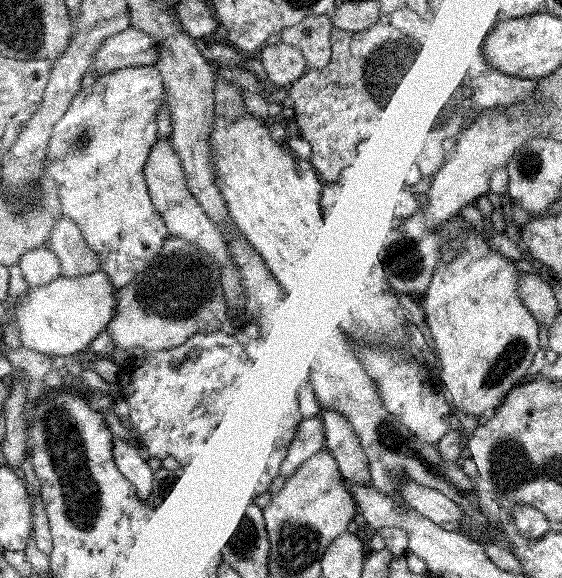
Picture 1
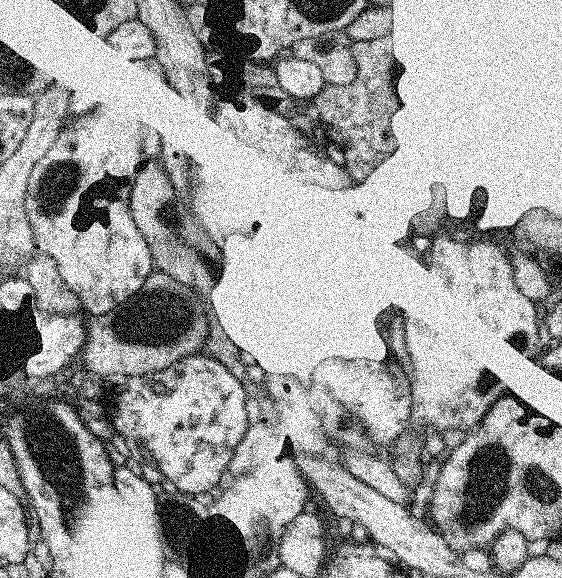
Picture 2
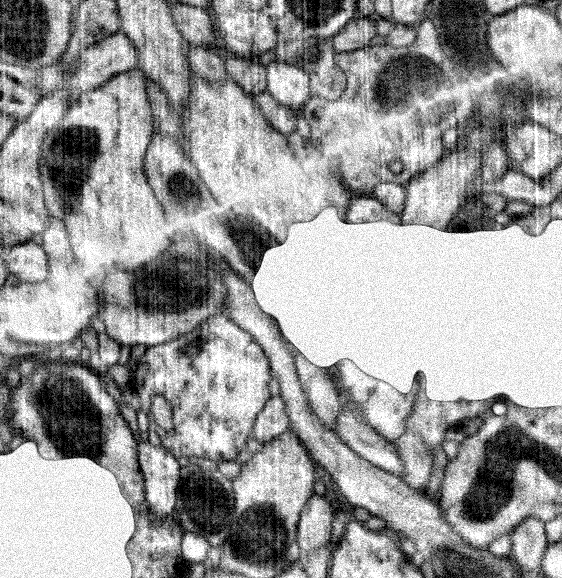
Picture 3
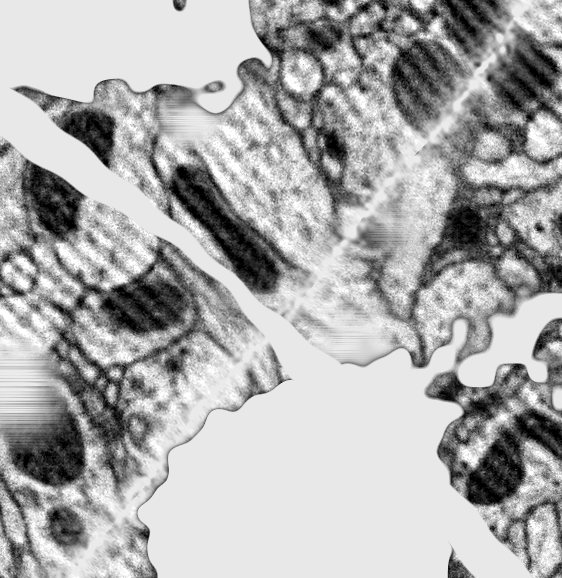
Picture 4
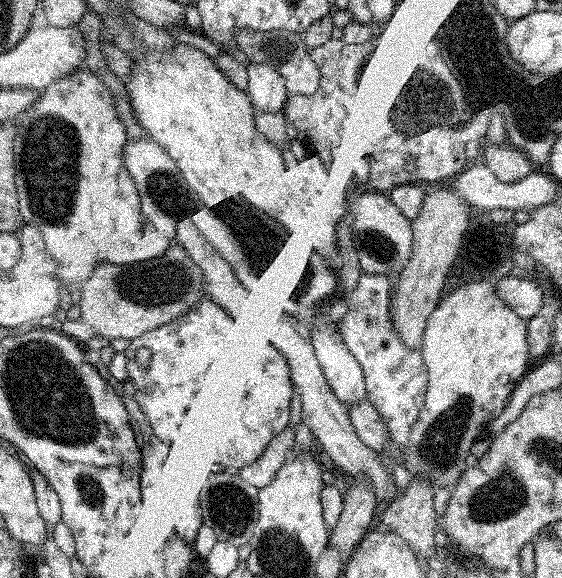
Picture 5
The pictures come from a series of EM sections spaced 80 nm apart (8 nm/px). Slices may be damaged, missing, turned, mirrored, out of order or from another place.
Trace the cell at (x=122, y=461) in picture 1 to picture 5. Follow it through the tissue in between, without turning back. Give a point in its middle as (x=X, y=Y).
(x=154, y=457)

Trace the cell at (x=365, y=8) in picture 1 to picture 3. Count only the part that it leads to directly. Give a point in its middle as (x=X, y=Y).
(x=358, y=34)

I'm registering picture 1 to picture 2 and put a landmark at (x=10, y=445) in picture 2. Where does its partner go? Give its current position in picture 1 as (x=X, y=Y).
(x=20, y=430)

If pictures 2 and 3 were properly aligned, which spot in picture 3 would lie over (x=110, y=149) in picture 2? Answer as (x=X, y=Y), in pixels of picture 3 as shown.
(x=125, y=121)

